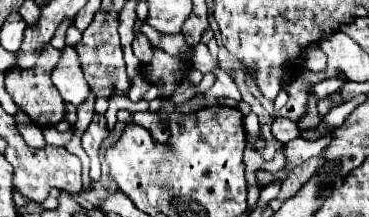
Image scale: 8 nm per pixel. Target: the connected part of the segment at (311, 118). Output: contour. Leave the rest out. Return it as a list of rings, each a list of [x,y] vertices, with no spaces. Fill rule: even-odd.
[[[308,99],[308,113],[298,123],[300,123],[300,129],[310,129],[320,123],[320,117],[316,115],[316,101],[314,99]]]

